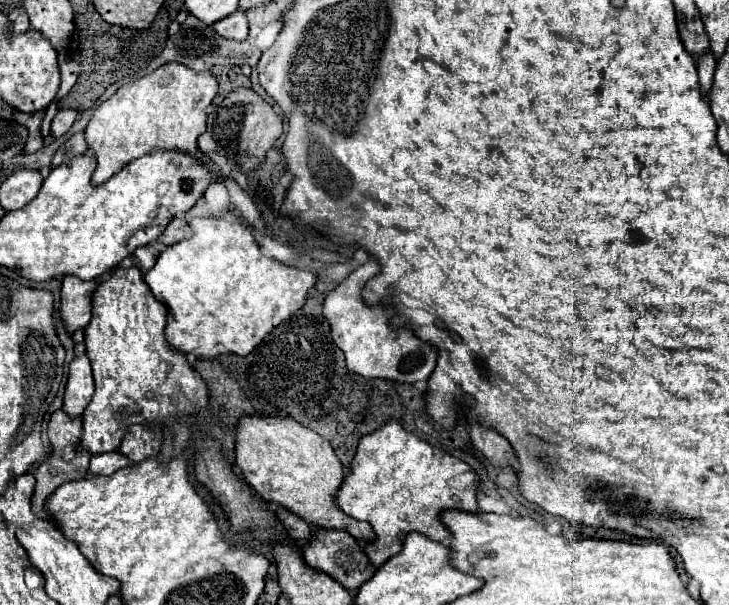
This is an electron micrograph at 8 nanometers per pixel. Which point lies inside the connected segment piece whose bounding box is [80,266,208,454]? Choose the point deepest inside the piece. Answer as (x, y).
(139, 378)

